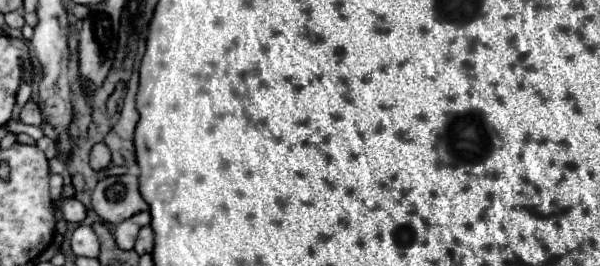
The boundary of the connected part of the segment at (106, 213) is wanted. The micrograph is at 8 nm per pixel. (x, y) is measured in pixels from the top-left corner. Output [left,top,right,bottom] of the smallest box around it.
[92,175,148,223]

